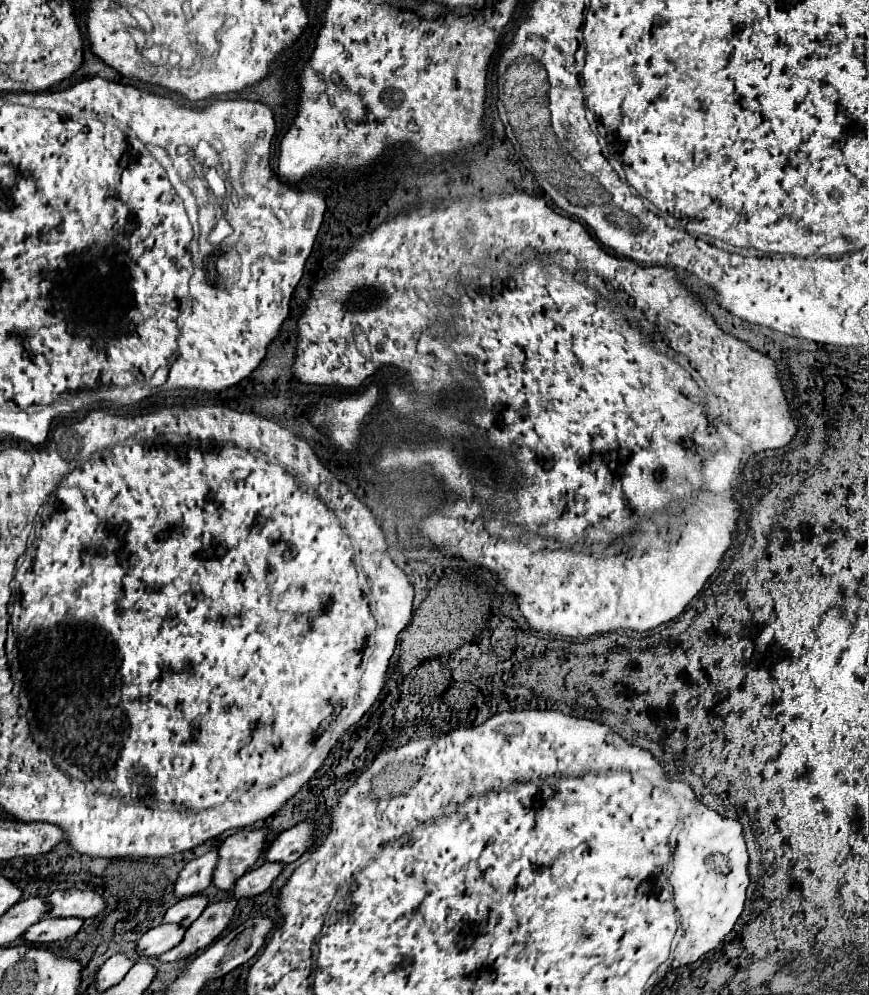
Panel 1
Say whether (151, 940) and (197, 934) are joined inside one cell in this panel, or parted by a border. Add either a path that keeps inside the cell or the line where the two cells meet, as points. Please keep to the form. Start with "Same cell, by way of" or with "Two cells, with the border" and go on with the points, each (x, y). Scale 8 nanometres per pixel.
Two cells, with the border (156, 960), (162, 953), (174, 949), (174, 947), (177, 947), (182, 942), (188, 926)

